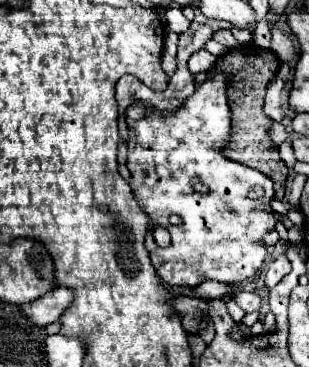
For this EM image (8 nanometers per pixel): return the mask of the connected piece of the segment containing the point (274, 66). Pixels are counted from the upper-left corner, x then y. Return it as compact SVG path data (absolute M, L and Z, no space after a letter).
M248 44L248 46L240 46L238 50L230 50L224 56L220 56L214 70L194 76L196 82L202 82L202 80L210 78L210 74L214 74L214 72L220 72L220 70L232 72L232 80L228 86L228 104L230 104L230 112L232 112L232 138L230 138L228 150L224 154L230 160L236 160L240 164L256 168L256 170L264 172L268 178L272 178L274 200L282 200L282 196L284 196L288 168L280 158L278 146L270 138L270 126L274 120L268 118L262 110L262 98L264 98L262 90L266 90L268 82L276 76L278 68L280 68L280 60L272 50L264 50L254 44Z

